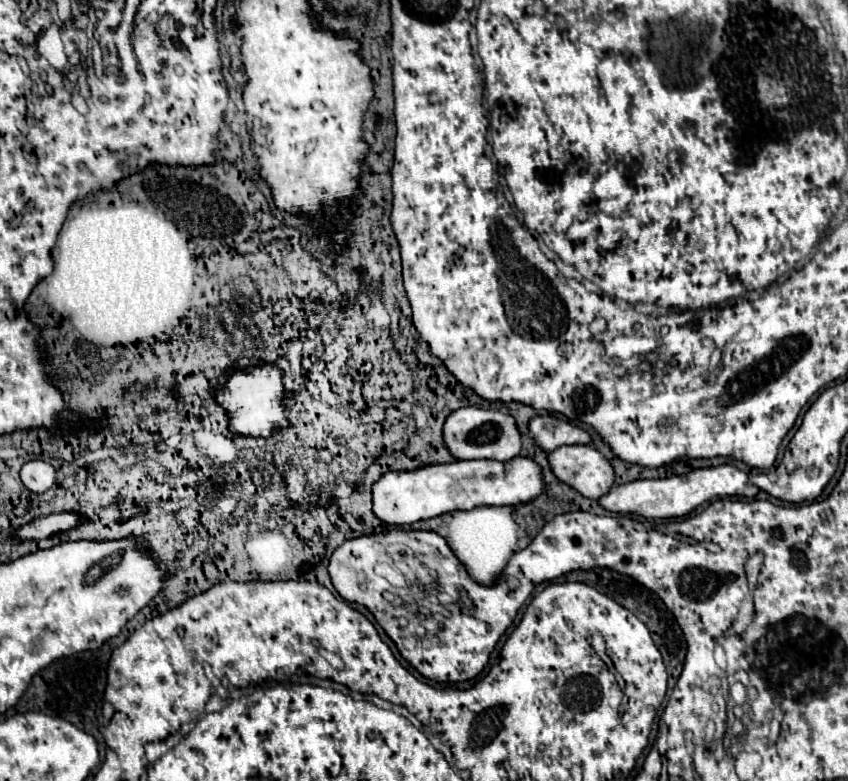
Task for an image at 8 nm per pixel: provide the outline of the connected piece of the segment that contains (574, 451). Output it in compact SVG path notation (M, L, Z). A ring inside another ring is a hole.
M560 446L548 454L552 474L590 500L598 500L614 484L610 462L594 446Z

